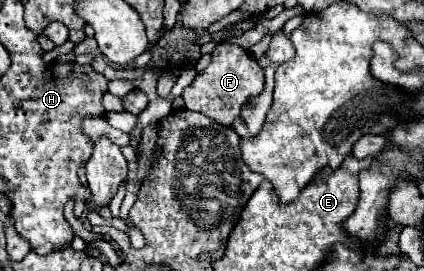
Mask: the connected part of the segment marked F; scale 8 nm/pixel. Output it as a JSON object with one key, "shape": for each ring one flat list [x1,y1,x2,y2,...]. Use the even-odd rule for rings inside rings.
{"shape":[[220,43,212,51,212,63,204,69,202,75,194,77,194,81,184,89,182,99,186,101,188,111,198,111,226,127,232,127,234,119,240,117,242,107,262,93,264,89,264,71,258,61,240,45]]}

